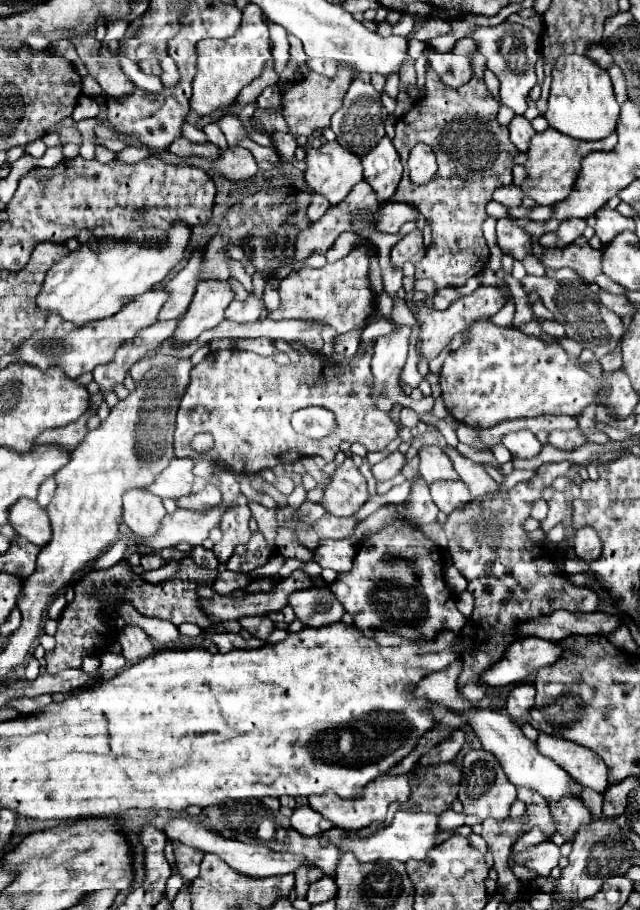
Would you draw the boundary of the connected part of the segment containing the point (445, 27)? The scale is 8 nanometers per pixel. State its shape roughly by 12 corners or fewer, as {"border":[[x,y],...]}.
{"border":[[428,19],[414,35],[428,41],[450,31],[448,21]]}

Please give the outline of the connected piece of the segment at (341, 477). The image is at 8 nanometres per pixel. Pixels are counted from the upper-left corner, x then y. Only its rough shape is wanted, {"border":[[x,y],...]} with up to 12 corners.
{"border":[[352,459],[324,489],[324,509],[352,517],[368,485]]}

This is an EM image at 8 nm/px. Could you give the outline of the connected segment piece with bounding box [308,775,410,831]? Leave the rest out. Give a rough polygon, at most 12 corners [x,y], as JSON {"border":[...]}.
{"border":[[380,775],[362,797],[308,797],[332,825],[360,831],[384,823],[410,797],[408,775]]}

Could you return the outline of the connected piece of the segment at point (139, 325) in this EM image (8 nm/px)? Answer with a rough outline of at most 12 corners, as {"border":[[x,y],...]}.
{"border":[[168,293],[134,297],[104,321],[46,325],[12,353],[76,379],[158,323]]}

